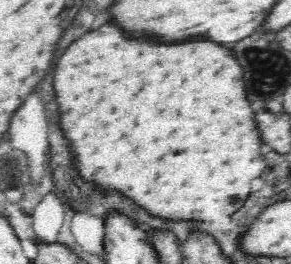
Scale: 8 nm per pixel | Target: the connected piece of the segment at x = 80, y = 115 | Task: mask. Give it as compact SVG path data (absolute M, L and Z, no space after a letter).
M108 20L100 28L86 32L82 38L70 44L66 54L58 60L56 74L54 74L54 86L58 94L58 104L62 112L62 126L66 136L72 140L76 154L80 154L80 170L88 180L98 182L100 186L114 186L120 188L124 194L138 200L144 208L148 208L152 214L172 218L172 220L222 220L230 218L251 193L250 181L254 178L263 177L267 167L266 156L262 155L263 138L258 130L256 122L256 110L252 108L246 92L244 82L244 68L238 62L232 48L220 42L212 42L204 36L194 36L188 40L182 40L178 44L164 42L154 36L130 36L126 30L114 22Z

